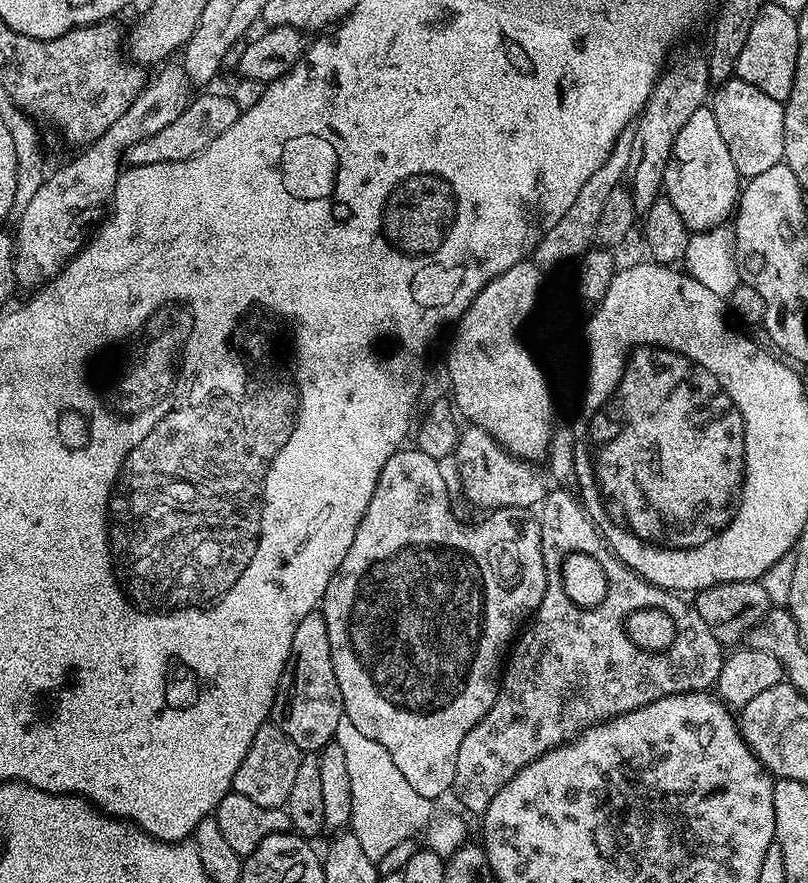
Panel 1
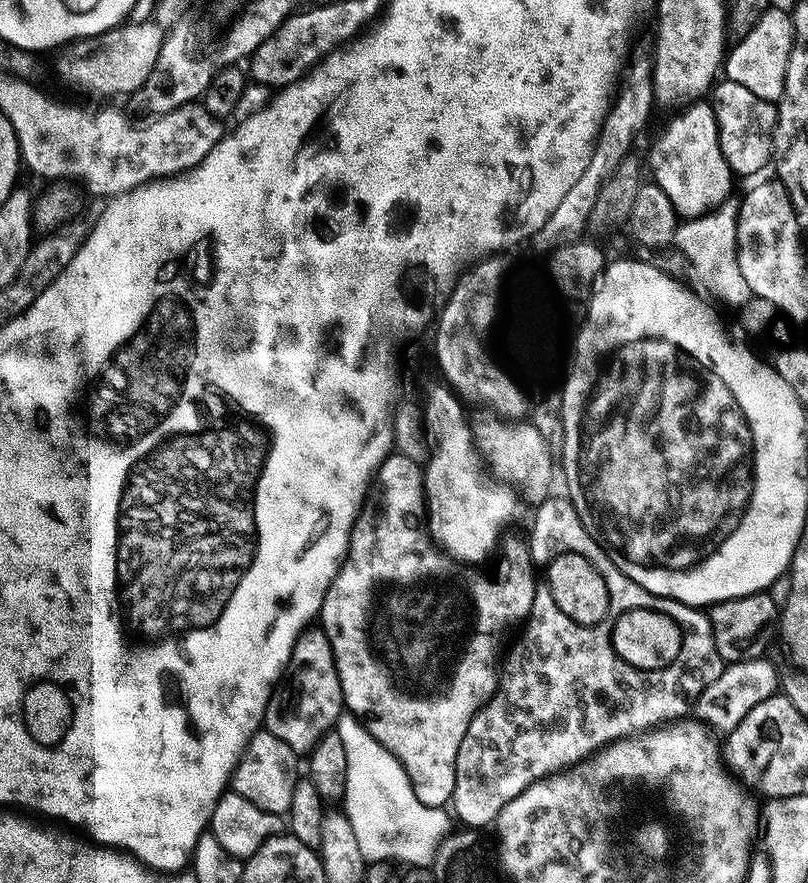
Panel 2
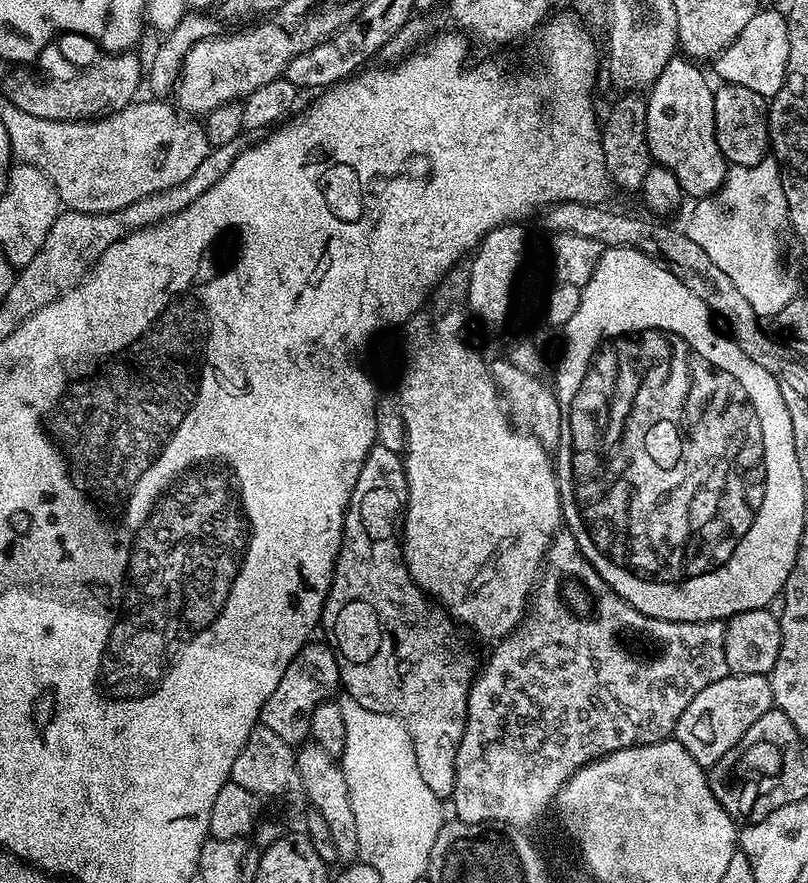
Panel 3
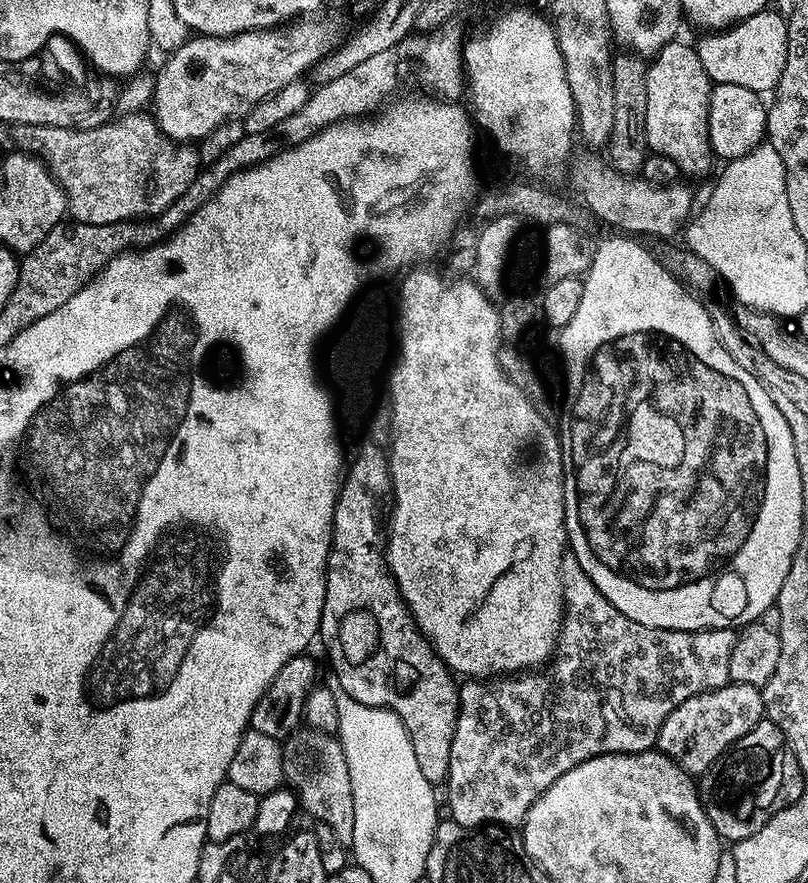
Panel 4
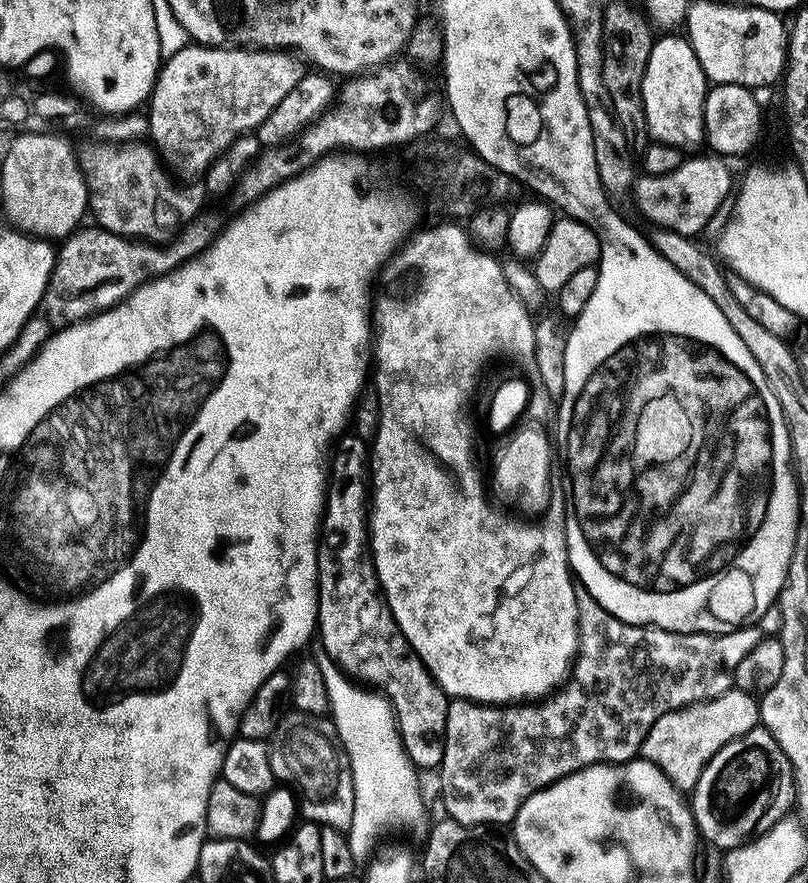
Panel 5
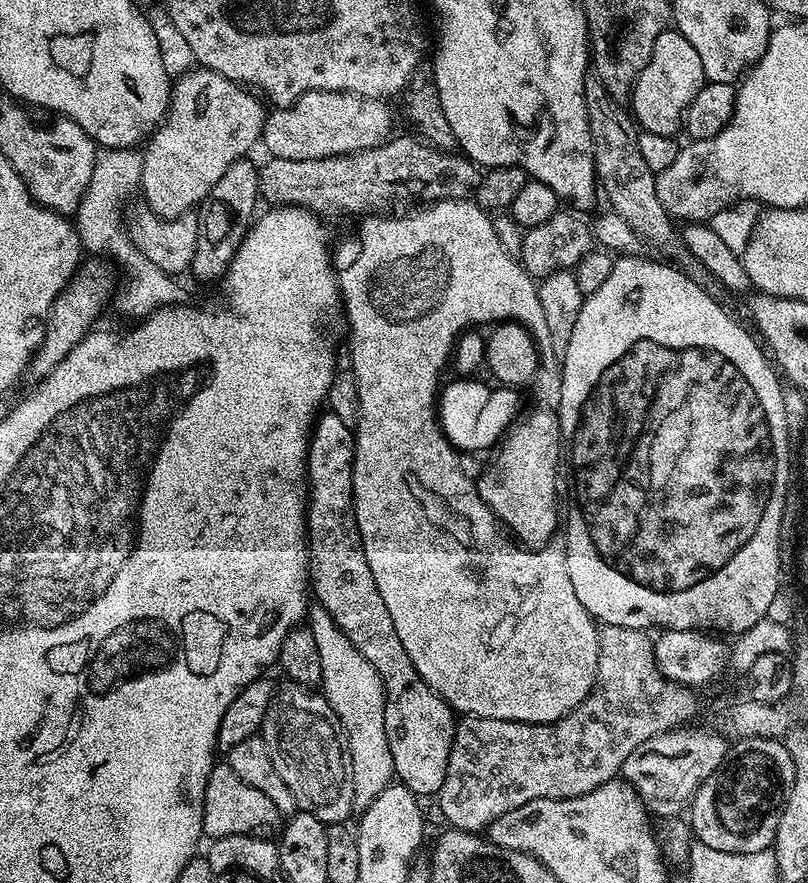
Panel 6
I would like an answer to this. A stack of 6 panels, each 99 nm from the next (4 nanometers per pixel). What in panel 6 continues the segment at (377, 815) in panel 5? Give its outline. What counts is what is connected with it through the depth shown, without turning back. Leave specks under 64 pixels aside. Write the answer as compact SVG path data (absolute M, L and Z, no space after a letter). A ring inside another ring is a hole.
M319 606L313 607L307 613L306 624L314 634L318 658L322 658L322 692L327 707L339 720L348 742L354 774L354 805L357 809L365 810L394 780L390 746L386 742L384 729L384 685L374 666L370 666L370 662L366 662L366 658L354 650L352 643L342 634L327 610Z

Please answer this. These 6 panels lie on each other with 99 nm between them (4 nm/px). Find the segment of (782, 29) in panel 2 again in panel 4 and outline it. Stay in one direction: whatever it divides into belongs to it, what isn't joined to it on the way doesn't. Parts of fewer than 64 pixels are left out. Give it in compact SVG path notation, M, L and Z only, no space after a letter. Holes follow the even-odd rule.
M772 11L759 12L723 30L709 31L700 41L695 41L698 58L713 85L746 86L746 90L761 94L776 89L786 66L788 21Z

